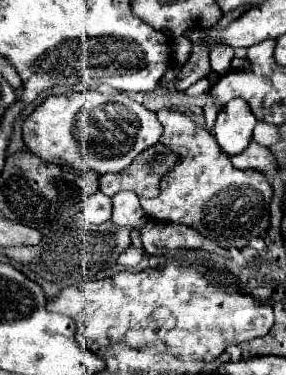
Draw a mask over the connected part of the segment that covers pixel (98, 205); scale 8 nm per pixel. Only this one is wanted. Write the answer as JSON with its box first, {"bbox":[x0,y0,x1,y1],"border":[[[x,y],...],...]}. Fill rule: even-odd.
{"bbox":[81,191,112,225],"border":[[[100,191],[94,193],[88,201],[84,201],[81,213],[84,220],[88,221],[91,225],[100,225],[104,221],[108,221],[110,219],[110,213],[112,213],[110,197],[106,197]]]}

